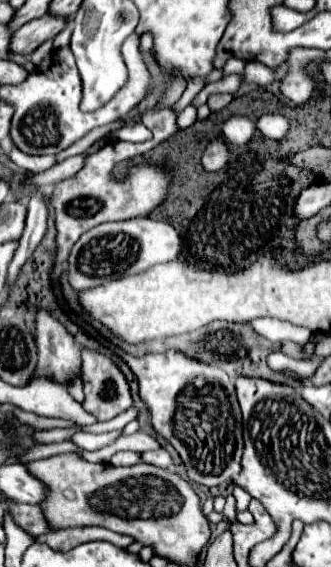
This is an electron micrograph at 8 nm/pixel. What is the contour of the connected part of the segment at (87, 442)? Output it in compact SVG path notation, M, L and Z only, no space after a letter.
M76 432L70 436L70 442L74 442L82 450L98 450L112 440L116 440L120 432L108 432L108 434L90 434L90 432Z

